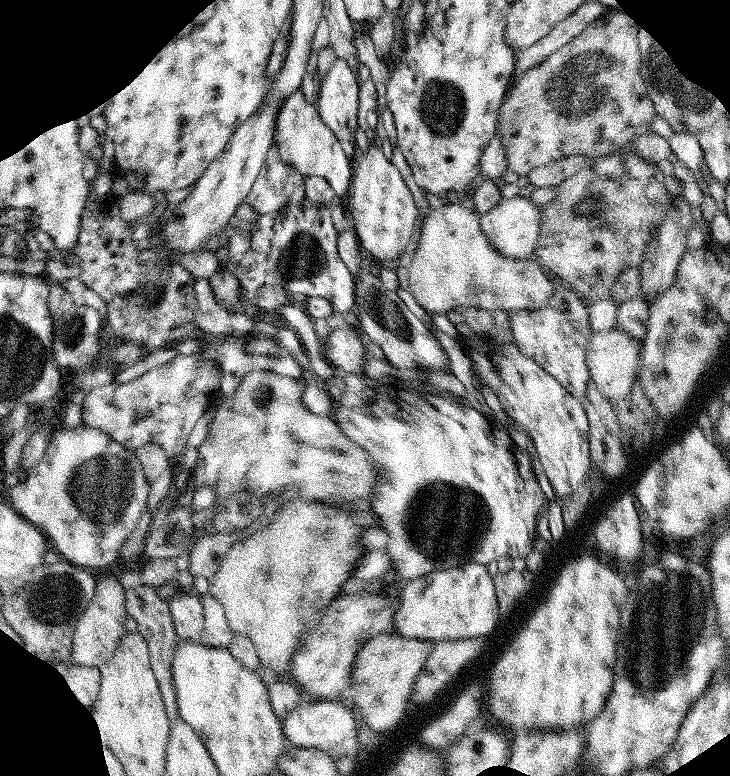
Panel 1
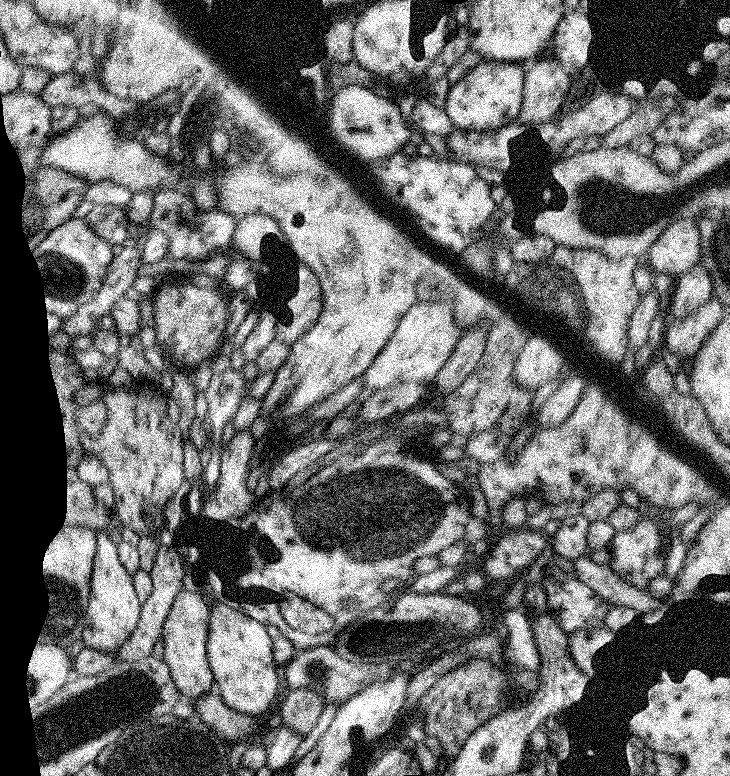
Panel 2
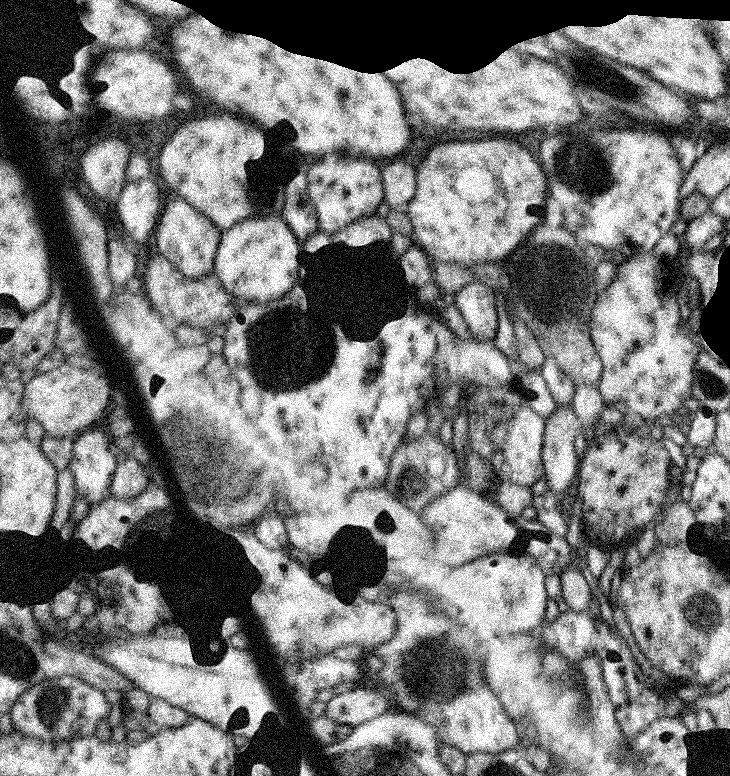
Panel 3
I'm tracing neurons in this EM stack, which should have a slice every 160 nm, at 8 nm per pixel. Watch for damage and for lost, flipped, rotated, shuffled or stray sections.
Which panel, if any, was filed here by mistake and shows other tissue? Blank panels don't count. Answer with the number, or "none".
none

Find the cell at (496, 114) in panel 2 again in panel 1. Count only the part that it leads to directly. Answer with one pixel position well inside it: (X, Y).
(458, 601)

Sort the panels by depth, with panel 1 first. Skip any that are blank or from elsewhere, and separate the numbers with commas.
1, 3, 2

